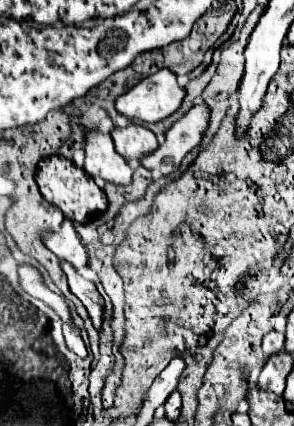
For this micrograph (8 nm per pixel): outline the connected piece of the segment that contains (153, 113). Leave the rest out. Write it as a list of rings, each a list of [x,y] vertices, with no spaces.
[[[160,69],[122,93],[114,101],[114,107],[128,119],[156,123],[172,115],[182,105],[184,95],[184,89],[176,83],[176,75]]]

